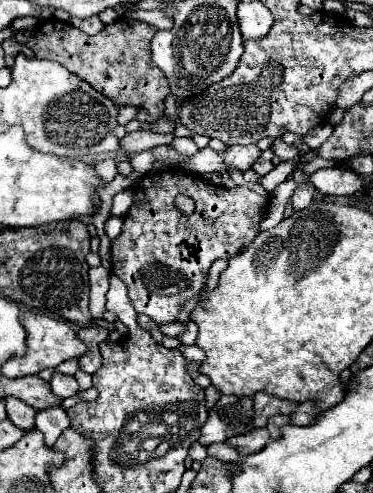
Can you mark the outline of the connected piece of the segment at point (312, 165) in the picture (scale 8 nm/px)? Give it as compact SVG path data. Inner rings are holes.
M315 157L308 161L305 166L303 167L303 172L310 176L312 173L317 171L318 169L321 168L328 168L328 167L334 167L336 166L338 162L335 160L326 160L321 157Z

